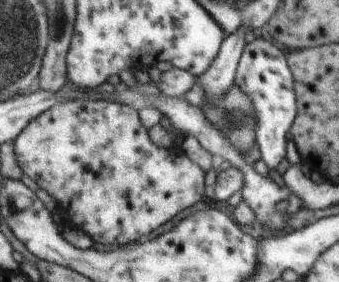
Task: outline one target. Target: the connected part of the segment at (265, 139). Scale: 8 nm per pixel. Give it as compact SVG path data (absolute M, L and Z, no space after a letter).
M257 38L245 44L236 66L233 82L253 104L255 144L265 166L275 170L286 156L285 143L288 140L285 136L297 112L293 78L287 68L286 55L265 38Z

